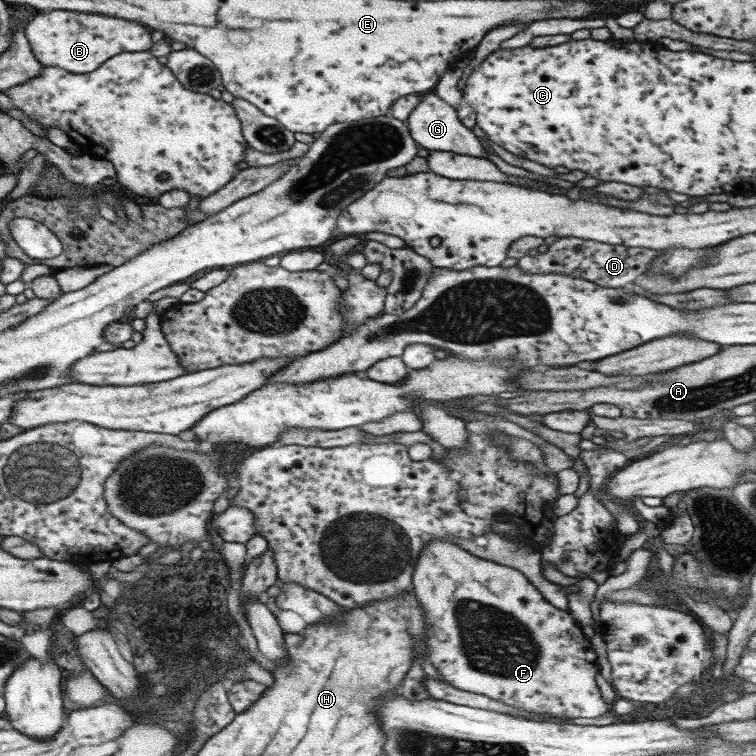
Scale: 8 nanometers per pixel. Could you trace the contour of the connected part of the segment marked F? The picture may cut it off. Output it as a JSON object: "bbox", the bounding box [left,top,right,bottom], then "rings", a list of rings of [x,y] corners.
{"bbox":[414,540,608,719],"rings":[[[432,540],[418,556],[414,594],[426,616],[424,640],[426,648],[430,646],[430,662],[452,686],[468,693],[486,695],[519,711],[564,719],[596,718],[608,711],[608,703],[603,700],[595,680],[599,664],[590,639],[582,633],[575,618],[568,611],[550,604],[521,570],[476,558],[454,542]]]}

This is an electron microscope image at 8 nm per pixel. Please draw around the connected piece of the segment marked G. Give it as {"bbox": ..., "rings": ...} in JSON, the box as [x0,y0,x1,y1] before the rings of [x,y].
{"bbox":[406,93,488,158],"rings":[[[424,93],[420,95],[419,104],[412,110],[406,120],[409,133],[418,142],[418,145],[429,150],[450,151],[462,155],[488,158],[486,148],[472,129],[462,125],[457,115],[457,110],[442,100],[436,93]]]}

